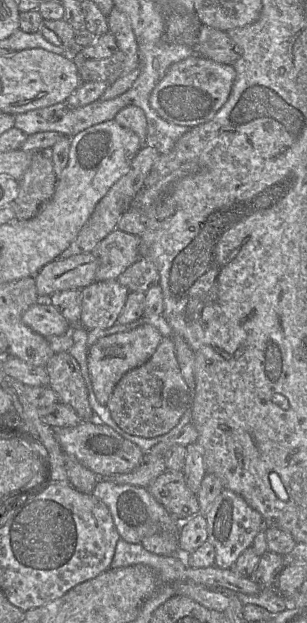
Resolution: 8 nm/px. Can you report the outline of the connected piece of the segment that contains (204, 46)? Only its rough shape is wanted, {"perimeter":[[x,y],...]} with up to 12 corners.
{"perimeter":[[204,26],[196,54],[233,64],[237,52],[226,31]]}

